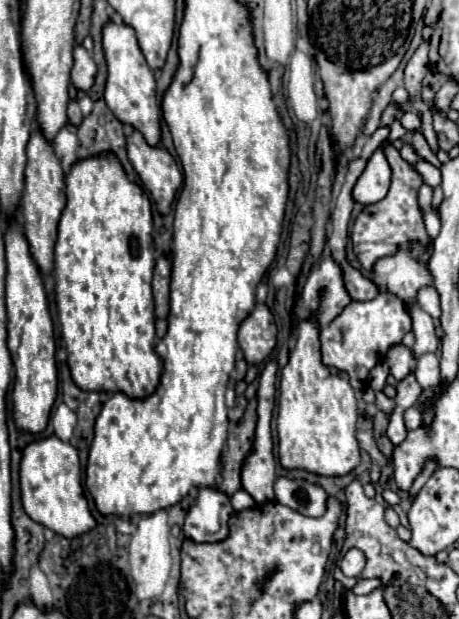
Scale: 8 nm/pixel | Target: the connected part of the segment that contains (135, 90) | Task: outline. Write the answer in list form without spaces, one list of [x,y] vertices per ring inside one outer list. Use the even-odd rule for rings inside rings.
[[[109,21],[103,33],[103,51],[109,67],[105,85],[105,101],[109,109],[121,123],[129,123],[135,129],[139,129],[149,145],[157,145],[161,139],[161,127],[159,127],[159,105],[155,97],[155,77],[137,45],[135,29],[127,23]]]

